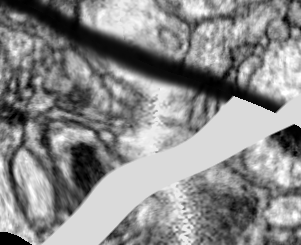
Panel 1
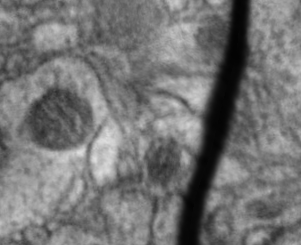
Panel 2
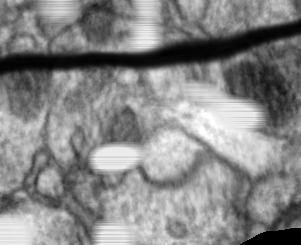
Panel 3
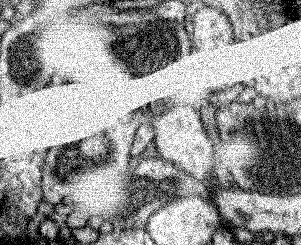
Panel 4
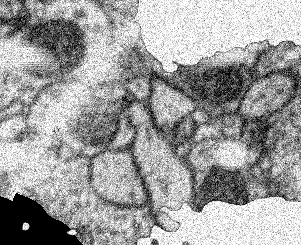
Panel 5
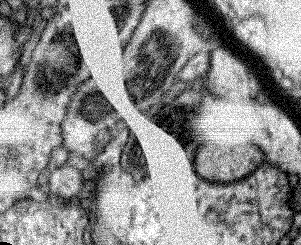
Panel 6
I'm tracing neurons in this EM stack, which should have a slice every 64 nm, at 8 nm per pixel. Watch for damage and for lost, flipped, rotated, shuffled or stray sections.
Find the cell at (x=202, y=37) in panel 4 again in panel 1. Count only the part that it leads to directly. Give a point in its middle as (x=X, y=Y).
(x=34, y=193)

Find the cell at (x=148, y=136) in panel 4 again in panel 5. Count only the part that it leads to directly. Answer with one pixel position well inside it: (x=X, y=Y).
(x=140, y=87)

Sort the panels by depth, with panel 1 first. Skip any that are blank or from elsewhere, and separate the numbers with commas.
1, 2, 5, 3, 6, 4

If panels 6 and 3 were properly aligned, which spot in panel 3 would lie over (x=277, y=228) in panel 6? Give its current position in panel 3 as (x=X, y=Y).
(x=236, y=238)

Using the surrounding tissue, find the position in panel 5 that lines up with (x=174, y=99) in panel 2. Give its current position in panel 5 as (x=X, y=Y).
(x=146, y=80)

